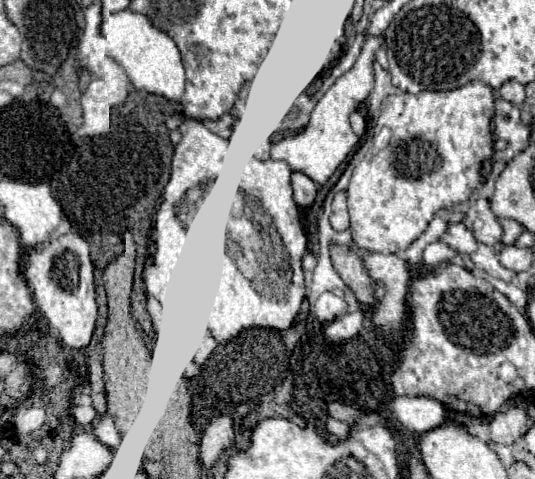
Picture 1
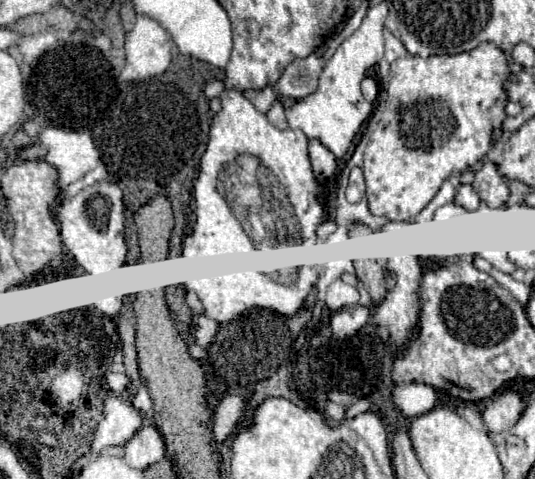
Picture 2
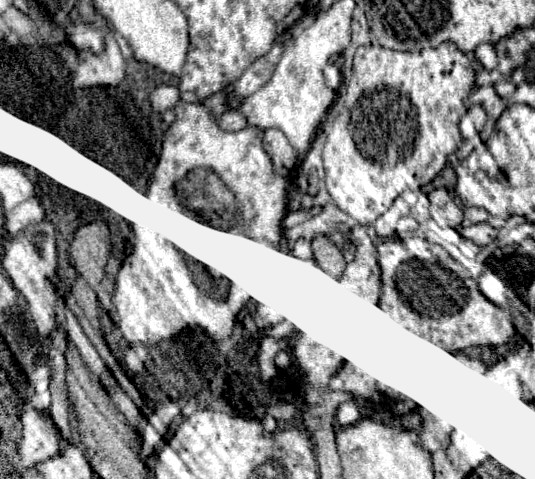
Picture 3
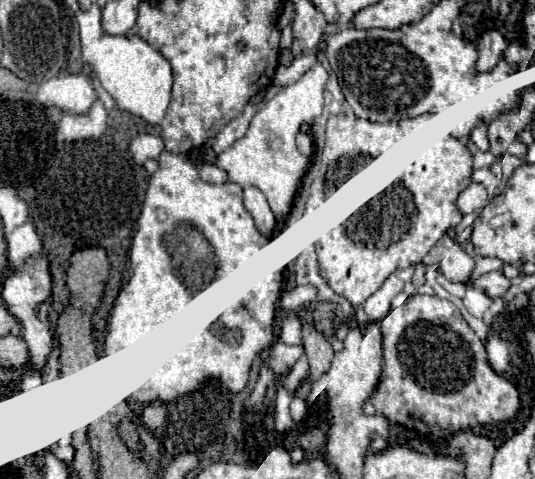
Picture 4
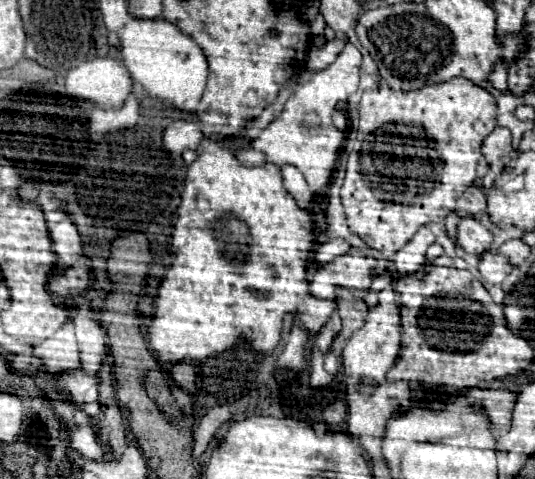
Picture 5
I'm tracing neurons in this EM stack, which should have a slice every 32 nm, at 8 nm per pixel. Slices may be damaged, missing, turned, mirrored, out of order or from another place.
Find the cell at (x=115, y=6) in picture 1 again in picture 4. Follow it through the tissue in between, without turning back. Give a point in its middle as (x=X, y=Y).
(x=119, y=17)

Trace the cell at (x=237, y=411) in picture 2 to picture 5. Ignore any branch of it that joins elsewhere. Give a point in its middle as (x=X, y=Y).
(x=218, y=418)

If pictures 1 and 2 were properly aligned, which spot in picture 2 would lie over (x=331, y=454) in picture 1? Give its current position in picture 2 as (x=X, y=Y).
(x=326, y=439)

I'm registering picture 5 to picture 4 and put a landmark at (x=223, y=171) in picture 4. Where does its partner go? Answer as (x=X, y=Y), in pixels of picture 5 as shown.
(x=261, y=155)

